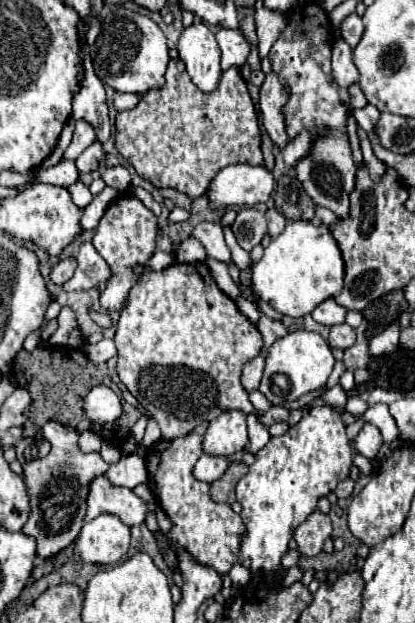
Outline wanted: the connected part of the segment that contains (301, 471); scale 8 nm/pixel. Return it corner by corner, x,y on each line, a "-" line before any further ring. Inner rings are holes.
314,407
300,423
292,425
286,435
272,437
268,445
262,447
254,457
256,461
250,465
250,471
236,485
236,499
242,505
240,515
246,523
246,535
240,547
240,563
250,567
252,573
276,573
280,571
280,557
286,553
294,529
316,509
320,497
326,497
340,481
350,477
352,449
348,445
342,417
332,407

